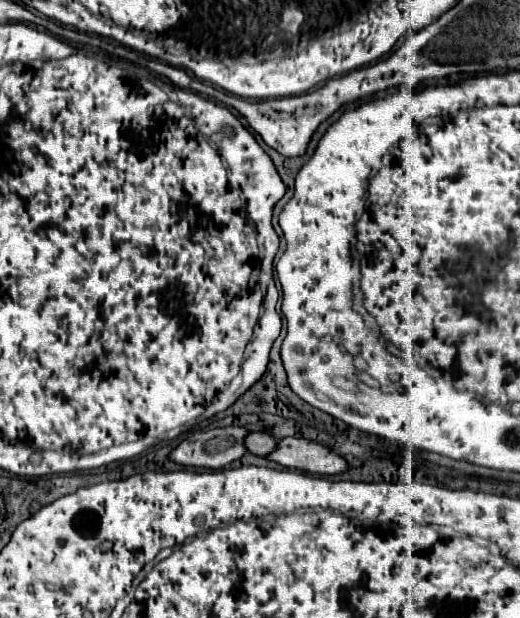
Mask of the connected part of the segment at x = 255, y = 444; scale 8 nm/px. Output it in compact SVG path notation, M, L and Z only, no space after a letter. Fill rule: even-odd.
M261 431L261 433L253 433L253 435L249 435L247 447L249 447L251 453L261 455L261 457L267 457L267 455L271 455L271 451L275 451L275 447L277 447L277 439L275 439L273 435L265 433L265 431Z

